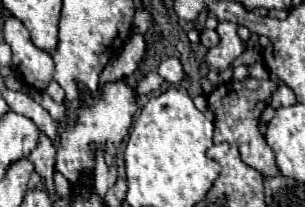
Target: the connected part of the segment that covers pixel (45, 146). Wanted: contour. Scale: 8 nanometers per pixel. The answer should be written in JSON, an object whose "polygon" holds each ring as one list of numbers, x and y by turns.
{"polygon":[[45,134,39,136,37,148,29,154,29,160,35,166,35,172,45,180,55,172,55,144]]}

